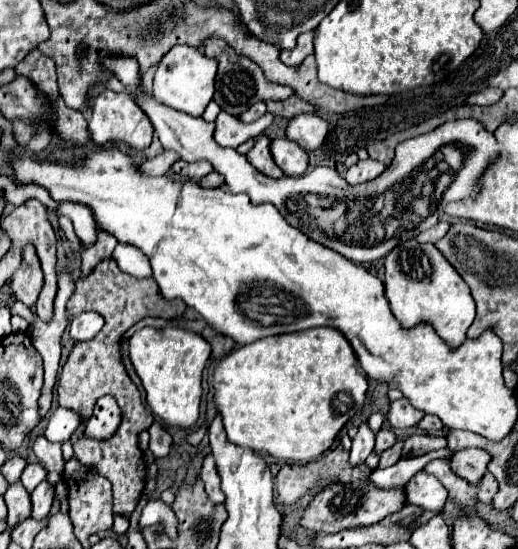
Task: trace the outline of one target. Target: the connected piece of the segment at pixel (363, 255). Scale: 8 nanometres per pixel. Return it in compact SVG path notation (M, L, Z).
M321 235L321 239L315 239L319 243L323 243L325 247L337 251L339 255L347 257L353 263L369 263L369 261L377 261L381 257L385 257L395 243L381 243L381 247L345 247L345 243L337 243L337 239L325 239Z

